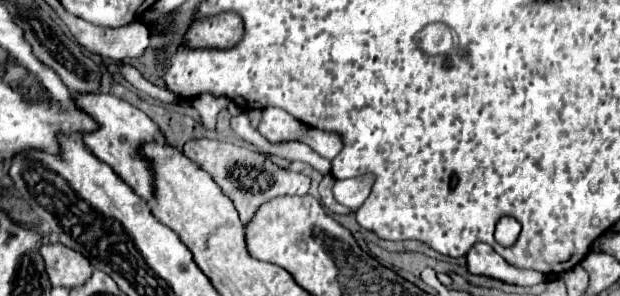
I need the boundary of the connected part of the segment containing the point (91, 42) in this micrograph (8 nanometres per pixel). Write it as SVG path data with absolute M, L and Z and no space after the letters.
M73 16L73 36L89 52L115 62L143 54L149 44L149 28L137 22L121 28L101 28Z

